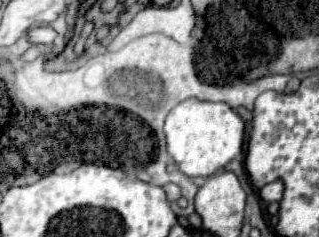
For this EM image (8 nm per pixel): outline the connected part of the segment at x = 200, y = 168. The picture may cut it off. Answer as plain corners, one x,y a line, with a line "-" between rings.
185,99
165,119
167,151
187,177
209,177
221,171
243,151
243,133
245,125
241,117
225,103

